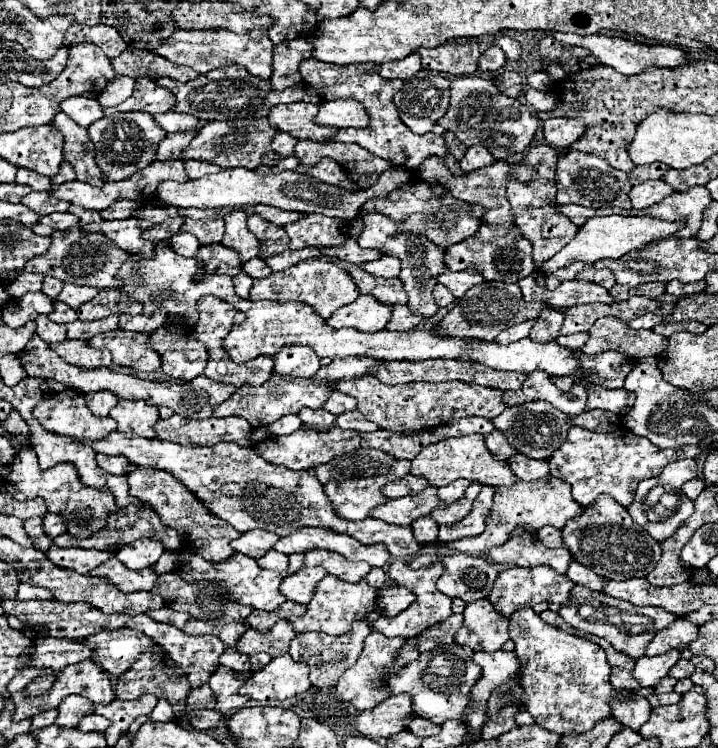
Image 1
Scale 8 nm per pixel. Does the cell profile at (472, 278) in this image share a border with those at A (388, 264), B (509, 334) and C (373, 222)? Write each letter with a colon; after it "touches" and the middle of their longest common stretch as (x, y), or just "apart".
A: apart
B: apart
C: touches (439, 274)

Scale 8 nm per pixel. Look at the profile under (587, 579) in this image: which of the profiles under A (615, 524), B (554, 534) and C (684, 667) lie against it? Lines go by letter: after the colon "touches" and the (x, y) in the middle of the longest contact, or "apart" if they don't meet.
A: touches (589, 567)
B: apart
C: apart

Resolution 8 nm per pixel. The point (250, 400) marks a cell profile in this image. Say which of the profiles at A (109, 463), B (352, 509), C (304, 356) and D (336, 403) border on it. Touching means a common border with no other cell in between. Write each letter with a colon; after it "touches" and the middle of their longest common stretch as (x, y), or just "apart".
A: apart
B: apart
C: touches (292, 375)
D: touches (329, 396)

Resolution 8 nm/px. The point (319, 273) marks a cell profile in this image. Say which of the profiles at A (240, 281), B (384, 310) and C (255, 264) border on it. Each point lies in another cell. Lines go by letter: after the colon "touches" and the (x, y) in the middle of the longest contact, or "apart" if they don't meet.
A: touches (250, 288)
B: touches (342, 306)
C: touches (264, 277)

